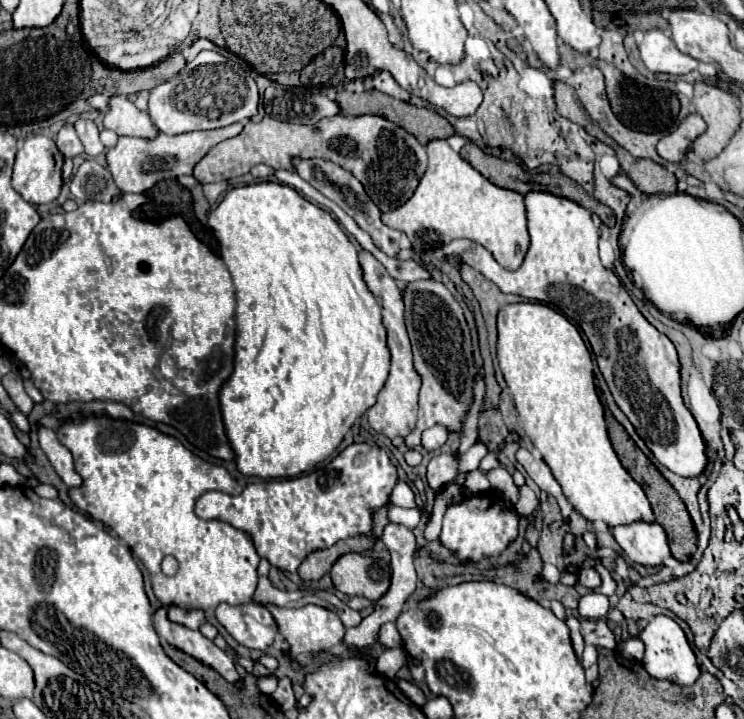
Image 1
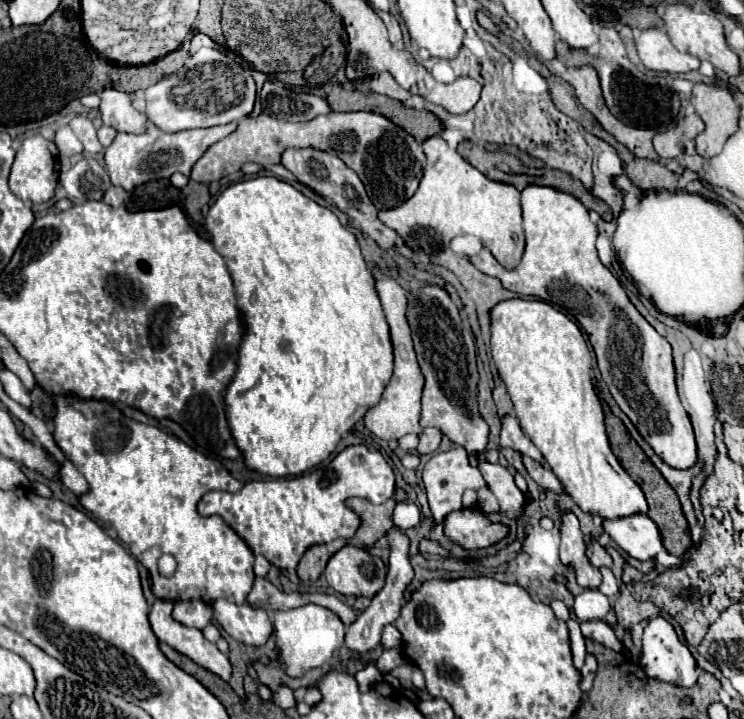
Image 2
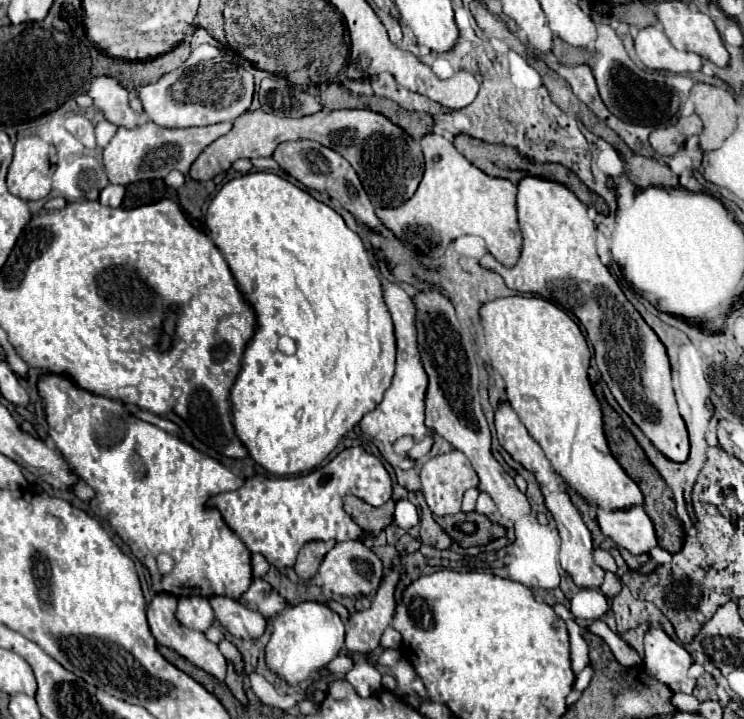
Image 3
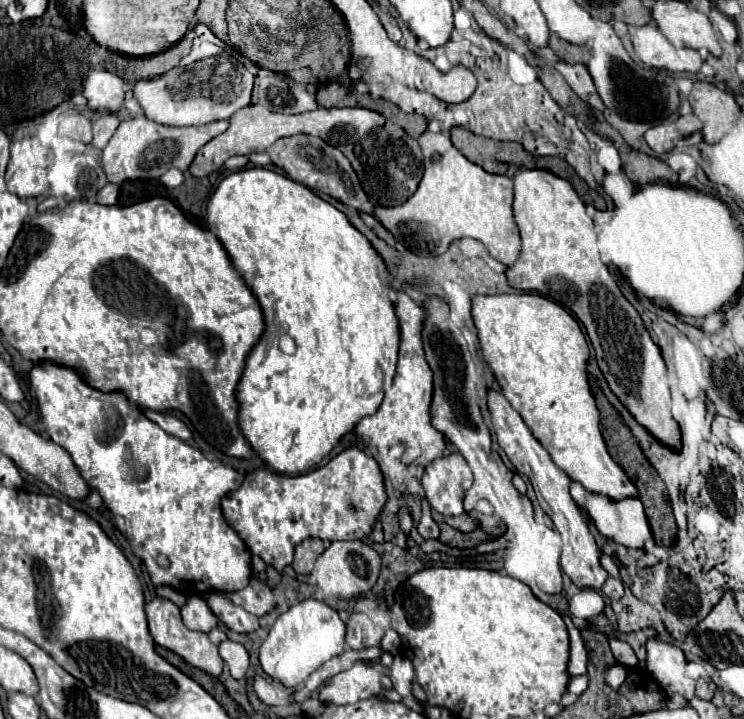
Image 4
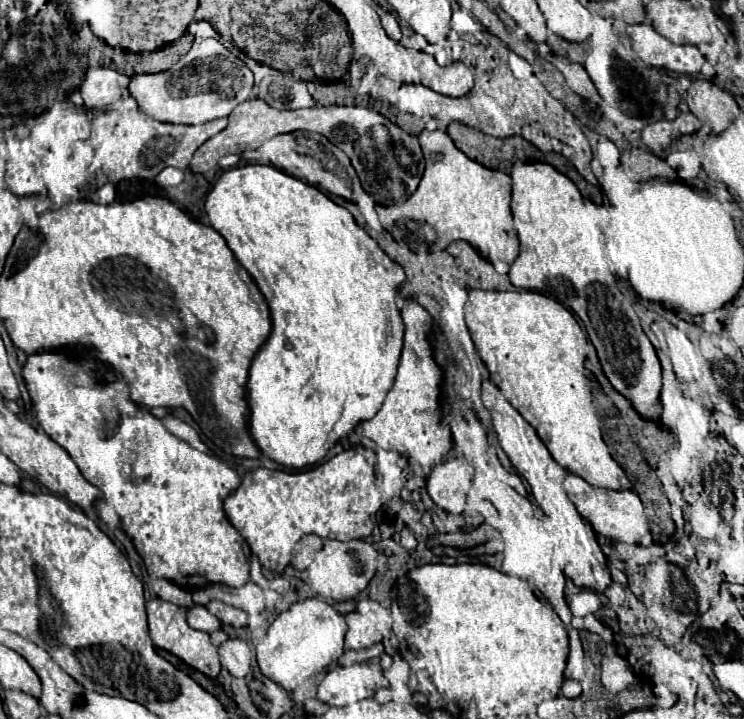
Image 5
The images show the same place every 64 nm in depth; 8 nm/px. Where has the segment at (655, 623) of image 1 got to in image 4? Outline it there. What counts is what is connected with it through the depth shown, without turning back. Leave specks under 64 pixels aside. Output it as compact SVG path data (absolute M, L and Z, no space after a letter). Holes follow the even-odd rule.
M650 638L646 642L646 668L656 678L662 688L680 692L686 696L688 686L694 688L694 680L686 678L686 656L684 652L660 638Z

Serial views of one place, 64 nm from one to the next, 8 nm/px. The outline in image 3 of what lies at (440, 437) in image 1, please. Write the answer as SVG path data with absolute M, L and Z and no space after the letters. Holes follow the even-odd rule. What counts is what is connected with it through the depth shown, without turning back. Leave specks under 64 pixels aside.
M428 430L428 434L426 434L426 436L424 436L424 438L422 438L422 440L408 452L408 456L414 458L414 460L420 460L422 456L426 456L426 454L430 452L432 444L434 444L434 434L436 434L434 430Z

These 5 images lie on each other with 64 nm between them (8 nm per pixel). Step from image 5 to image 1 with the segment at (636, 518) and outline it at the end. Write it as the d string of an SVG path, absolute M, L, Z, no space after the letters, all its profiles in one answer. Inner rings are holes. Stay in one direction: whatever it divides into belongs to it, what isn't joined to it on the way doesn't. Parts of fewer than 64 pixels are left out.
M636 522L630 526L612 528L612 534L624 554L642 566L664 566L664 558L672 556L668 536L660 524Z

